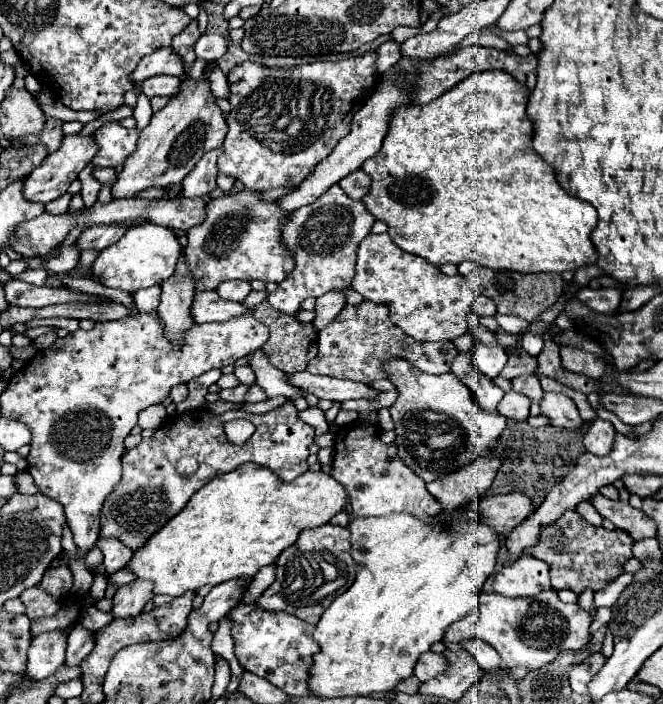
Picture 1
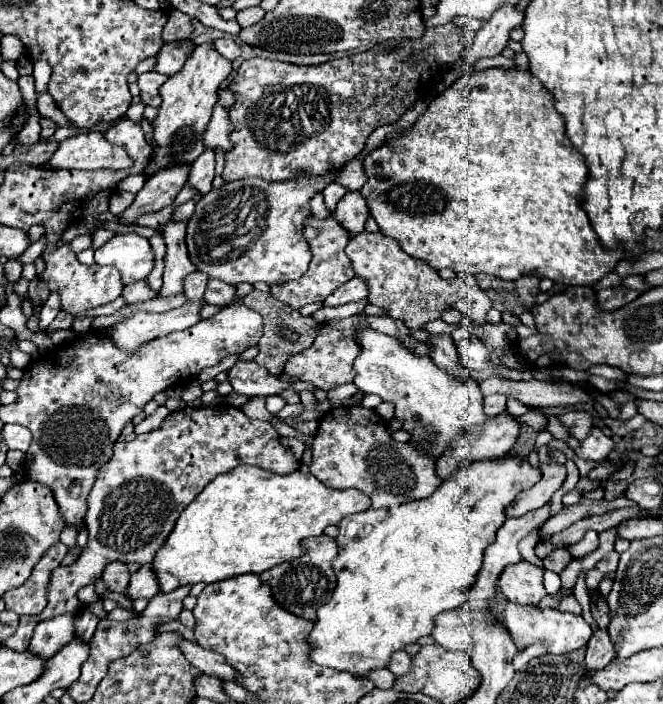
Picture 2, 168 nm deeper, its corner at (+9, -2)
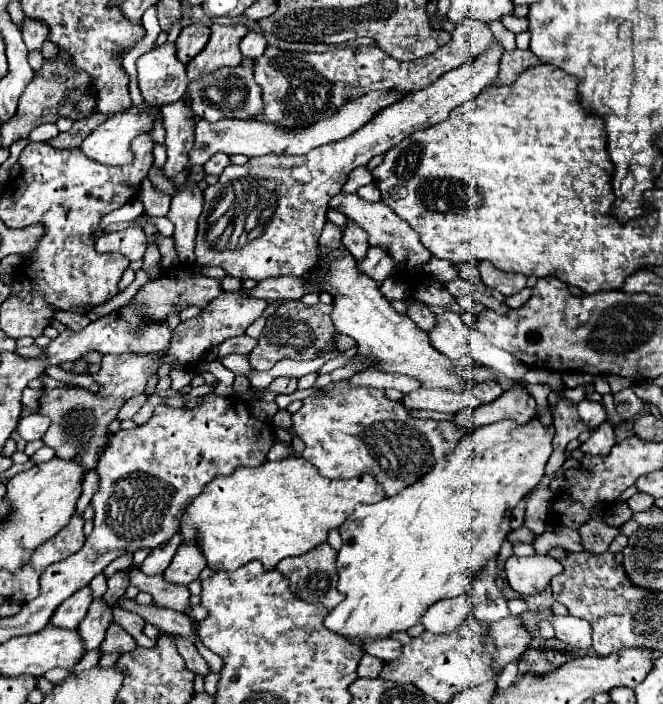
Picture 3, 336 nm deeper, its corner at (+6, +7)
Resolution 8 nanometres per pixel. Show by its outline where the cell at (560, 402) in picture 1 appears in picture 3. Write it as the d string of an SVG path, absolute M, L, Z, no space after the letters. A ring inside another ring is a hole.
M583 400L577 404L579 416L585 422L585 426L589 428L597 428L599 424L605 422L605 408L599 402L591 402L591 400Z

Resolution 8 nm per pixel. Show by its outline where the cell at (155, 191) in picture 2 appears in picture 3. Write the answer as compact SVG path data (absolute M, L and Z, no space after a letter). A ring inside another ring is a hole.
M183 100L161 106L163 126L167 130L165 148L167 162L161 168L165 178L175 178L189 166L189 150L193 148L193 130L195 130L195 114L185 106Z

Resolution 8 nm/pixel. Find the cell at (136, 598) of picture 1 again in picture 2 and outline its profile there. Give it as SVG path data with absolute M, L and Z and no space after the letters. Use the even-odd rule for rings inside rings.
M152 563L142 565L136 573L132 573L132 579L128 585L128 595L132 597L132 601L140 599L140 597L150 599L158 591L160 591L160 587L158 587L158 579L156 579L156 571L154 571Z

